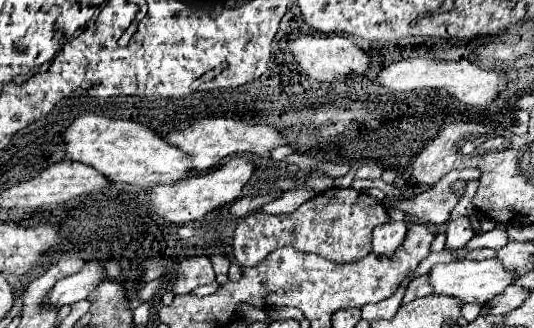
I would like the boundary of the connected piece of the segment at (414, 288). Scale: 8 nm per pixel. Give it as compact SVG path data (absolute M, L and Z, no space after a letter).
M428 273L426 275L422 275L422 277L416 277L410 285L408 285L408 289L406 289L406 295L404 295L404 299L402 299L402 303L410 303L412 299L416 299L416 297L424 297L424 295L430 295L432 293L432 285L430 285L430 281L428 281Z

